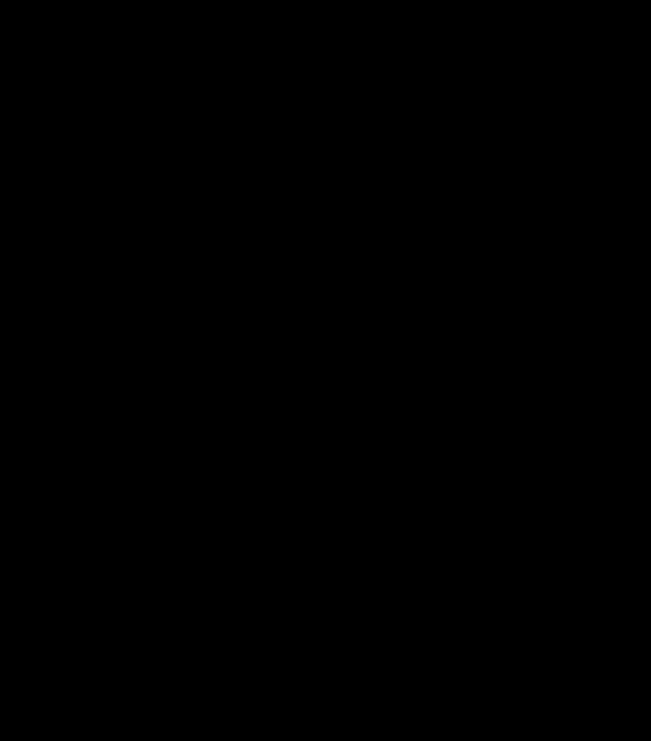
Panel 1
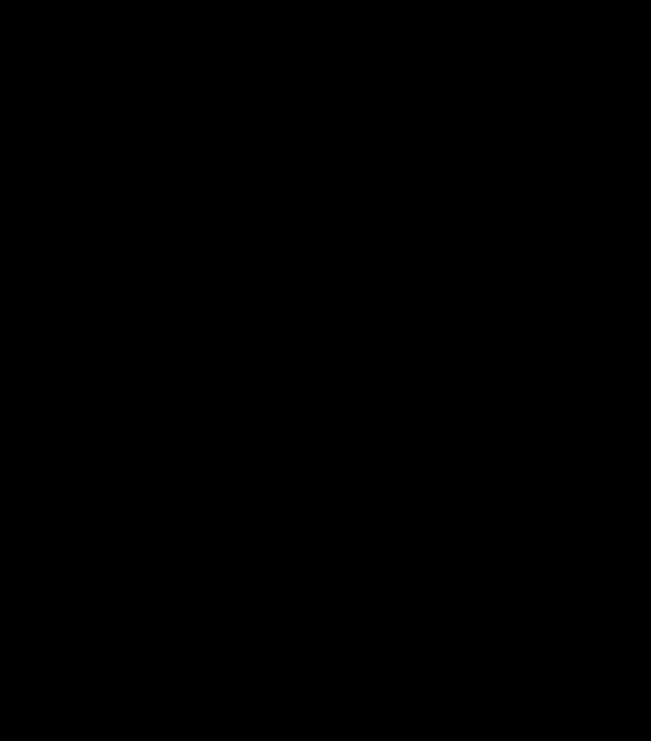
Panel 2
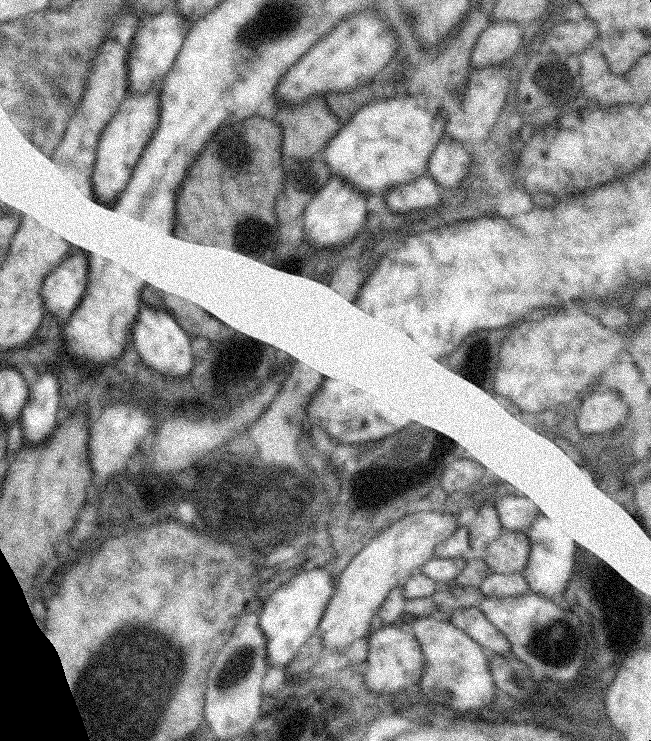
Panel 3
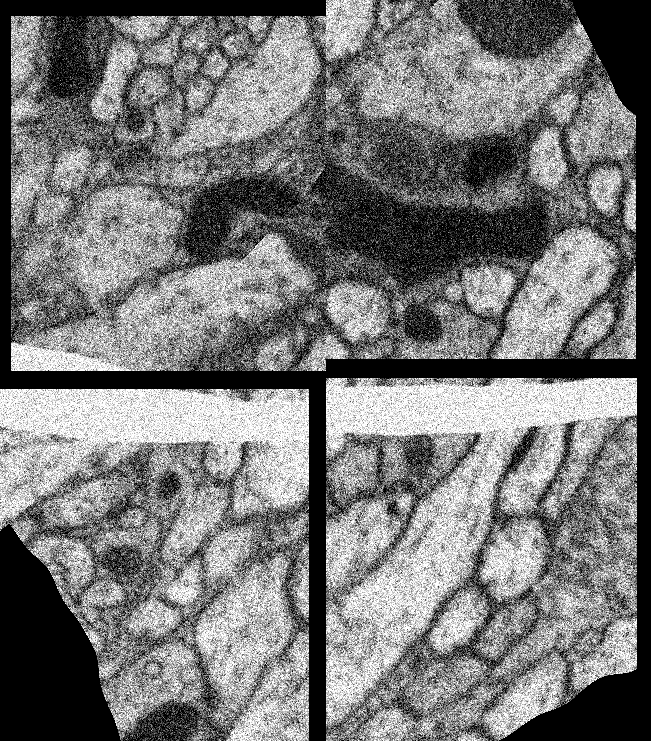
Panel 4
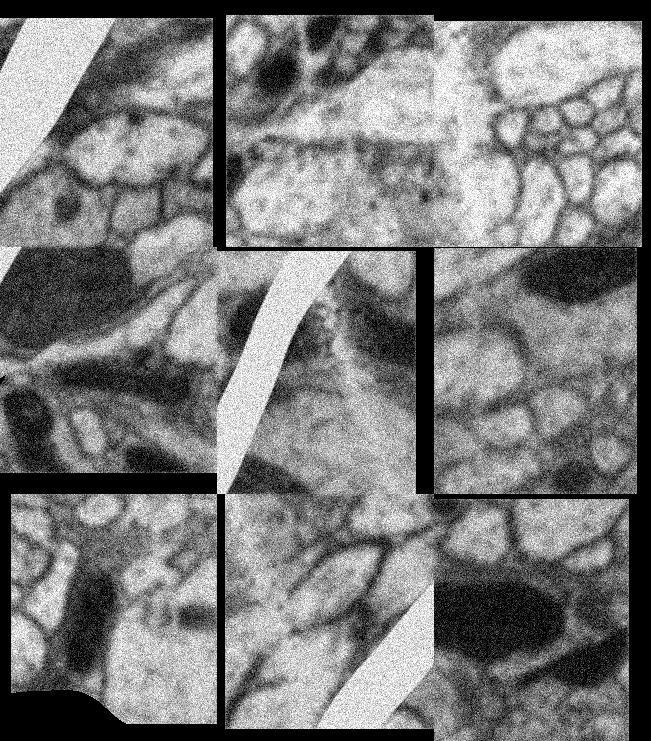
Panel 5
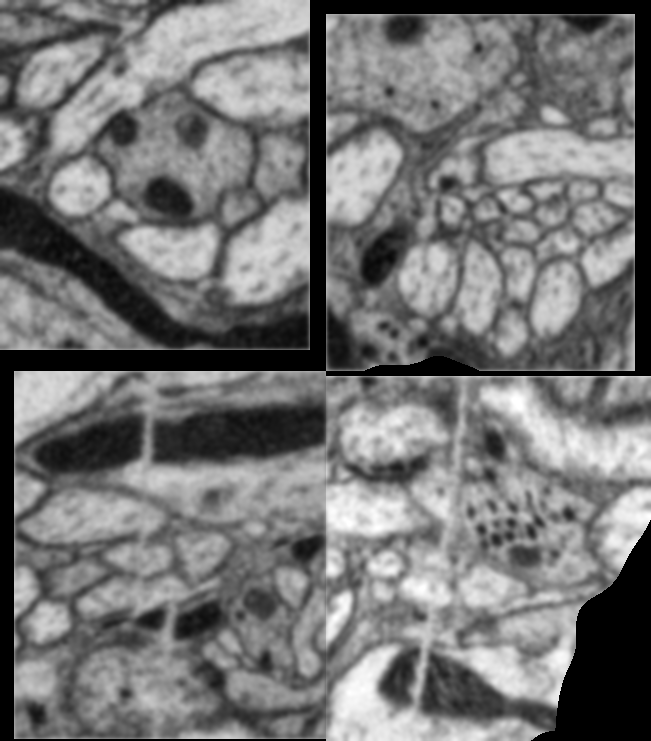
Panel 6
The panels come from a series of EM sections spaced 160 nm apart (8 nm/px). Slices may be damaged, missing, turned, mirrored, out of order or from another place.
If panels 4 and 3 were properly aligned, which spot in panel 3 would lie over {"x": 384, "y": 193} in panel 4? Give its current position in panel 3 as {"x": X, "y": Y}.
{"x": 278, "y": 455}

